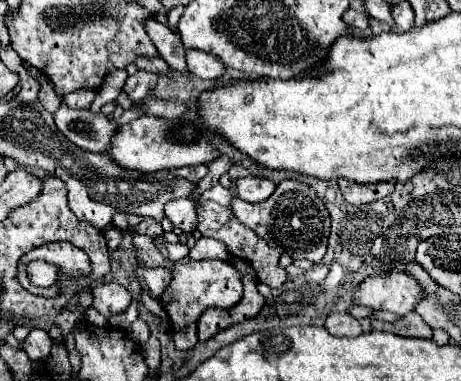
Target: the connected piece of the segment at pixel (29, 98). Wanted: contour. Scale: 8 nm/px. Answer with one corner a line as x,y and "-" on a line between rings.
26,70
20,72
20,80
22,80
22,90
18,94
20,102
34,102
38,100
38,92
40,92
40,84
36,78
32,78

